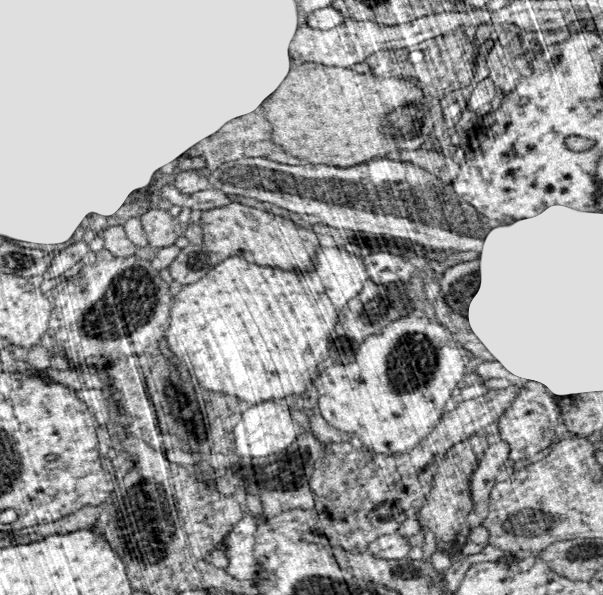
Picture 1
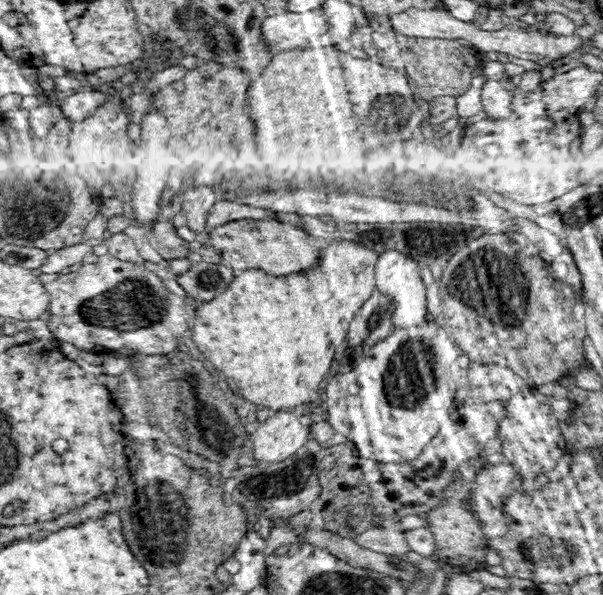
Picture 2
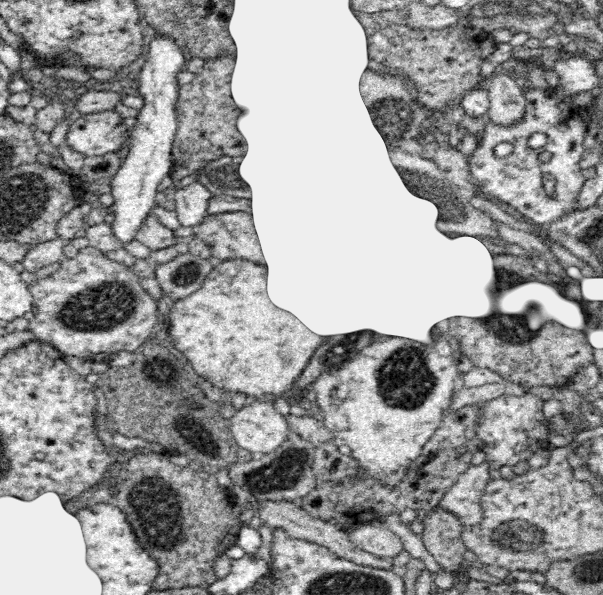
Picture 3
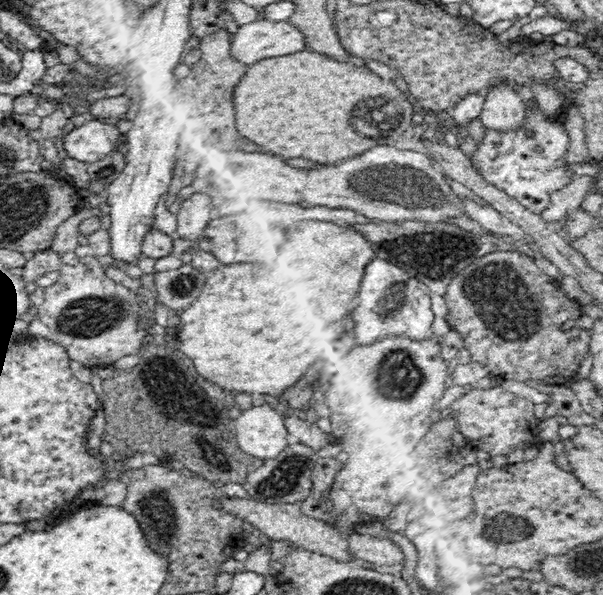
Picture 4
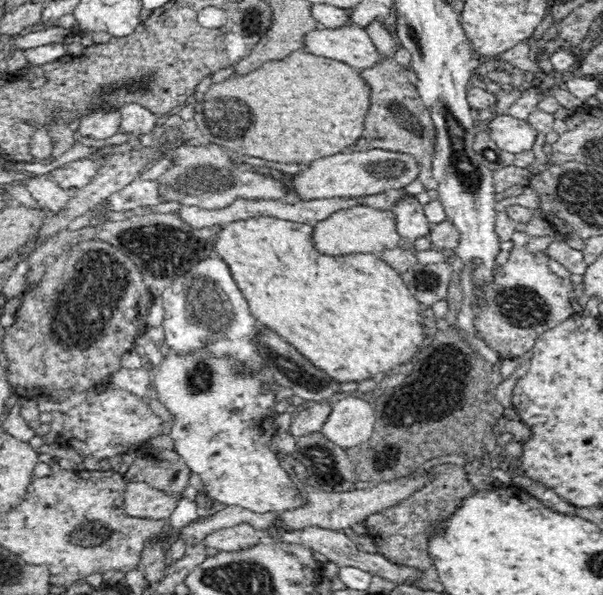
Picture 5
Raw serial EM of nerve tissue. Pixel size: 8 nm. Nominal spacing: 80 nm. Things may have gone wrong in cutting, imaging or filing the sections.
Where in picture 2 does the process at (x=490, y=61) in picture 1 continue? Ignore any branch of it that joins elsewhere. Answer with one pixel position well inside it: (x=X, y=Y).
(x=496, y=99)

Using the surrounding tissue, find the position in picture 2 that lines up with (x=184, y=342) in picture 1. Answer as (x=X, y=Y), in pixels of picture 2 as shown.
(x=211, y=350)

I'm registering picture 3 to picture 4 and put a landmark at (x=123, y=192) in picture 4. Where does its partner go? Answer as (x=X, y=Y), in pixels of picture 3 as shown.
(x=119, y=186)

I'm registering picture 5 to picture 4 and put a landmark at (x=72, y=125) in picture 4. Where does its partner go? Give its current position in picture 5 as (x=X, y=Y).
(x=522, y=117)

